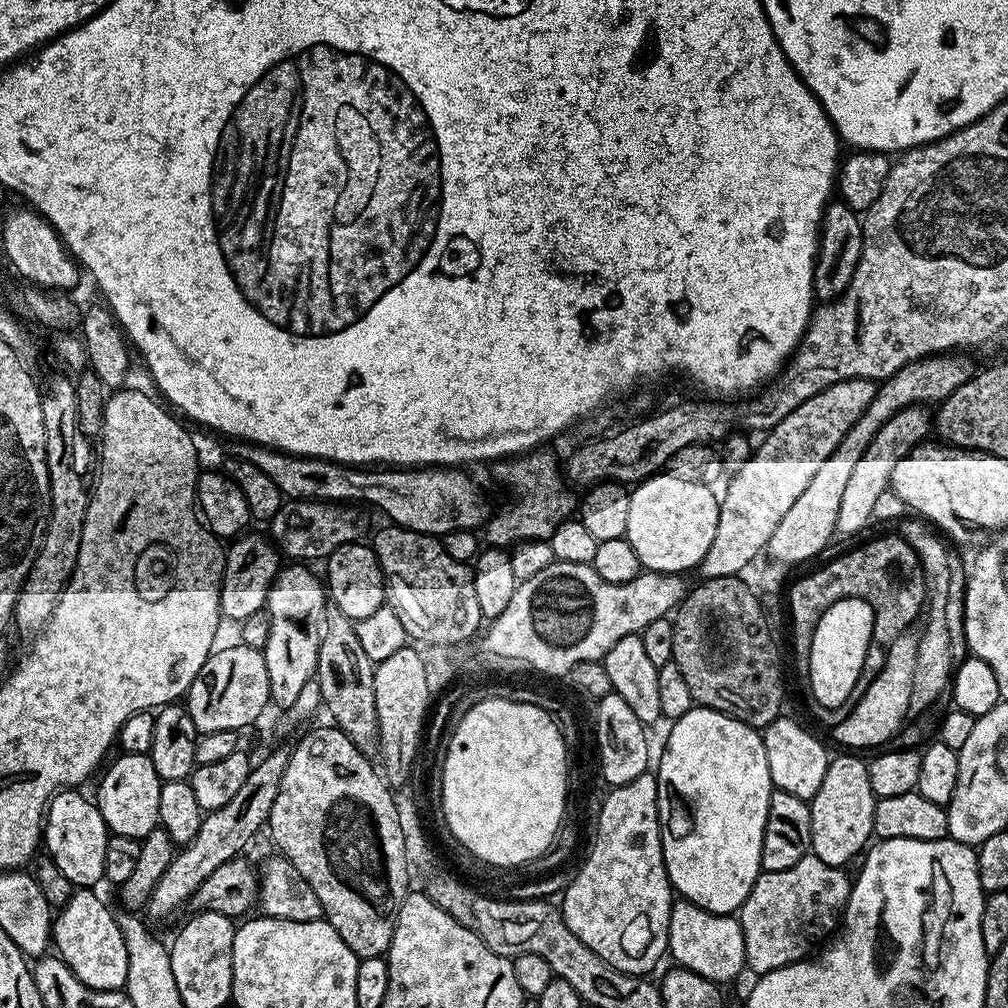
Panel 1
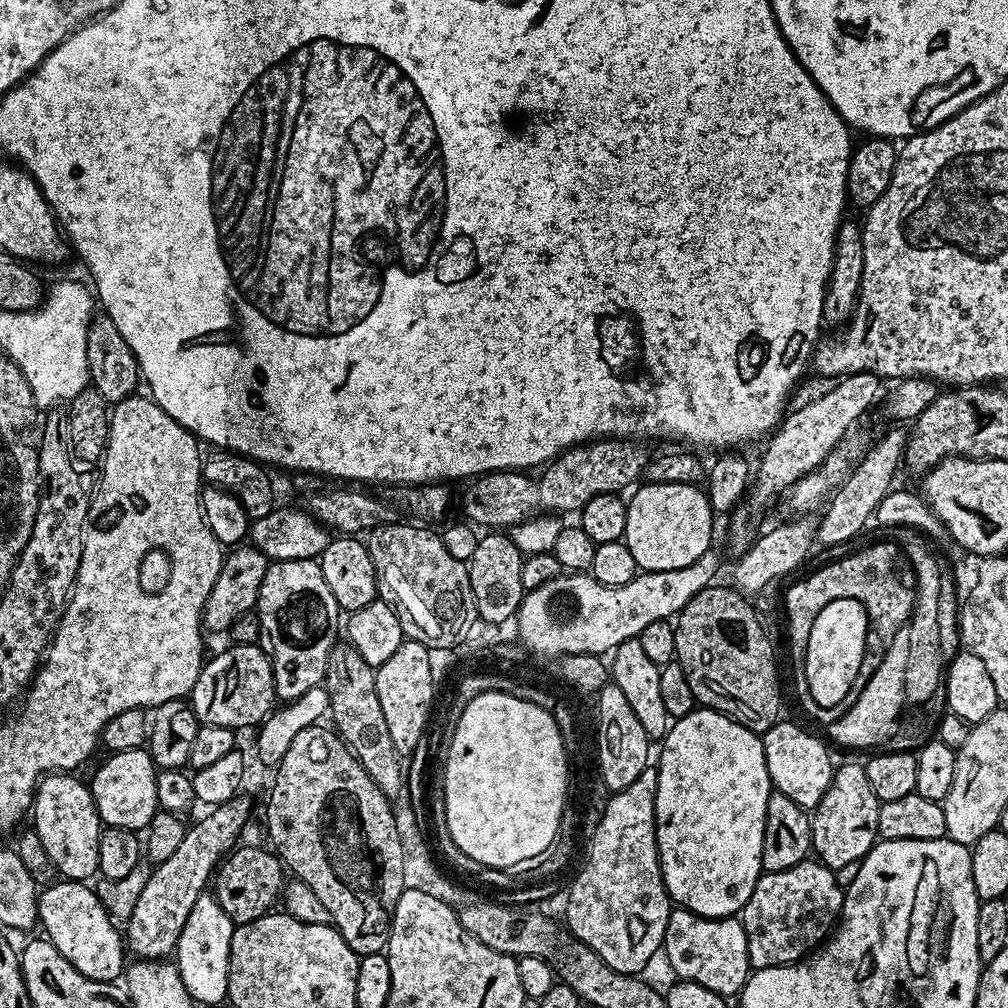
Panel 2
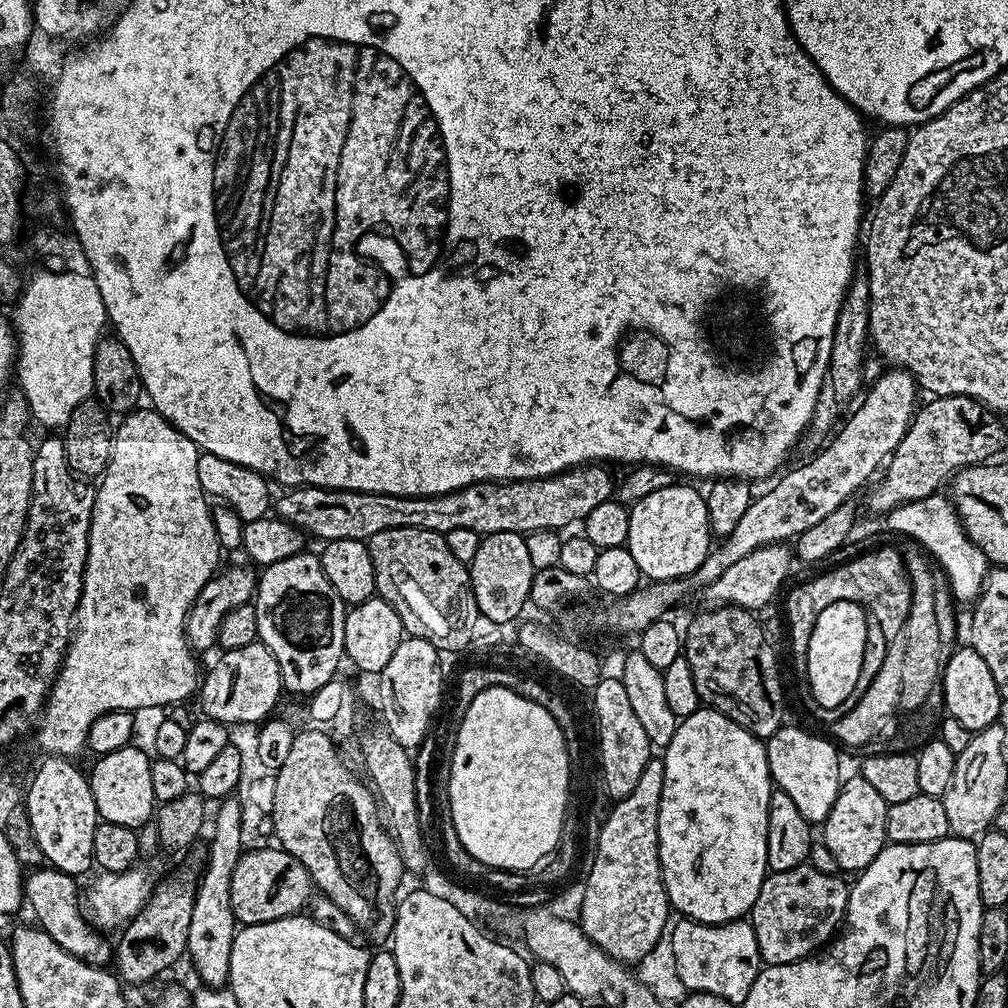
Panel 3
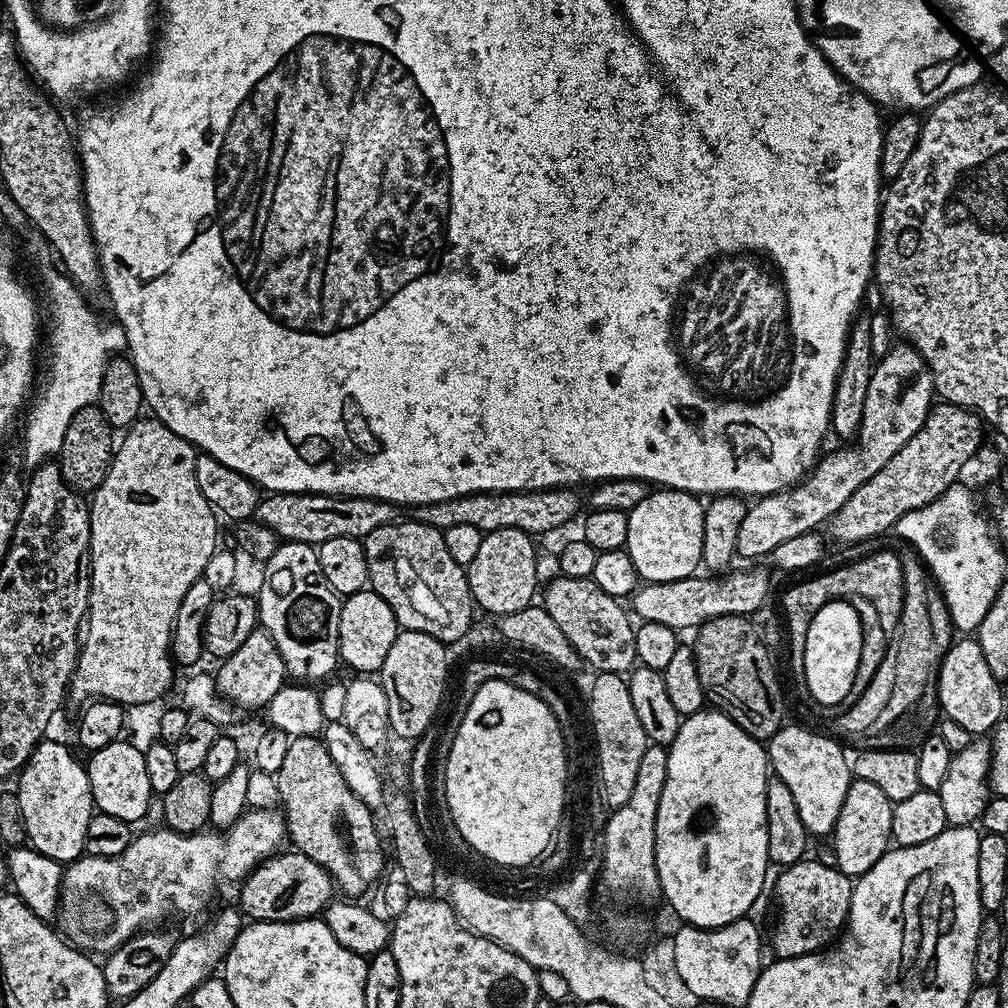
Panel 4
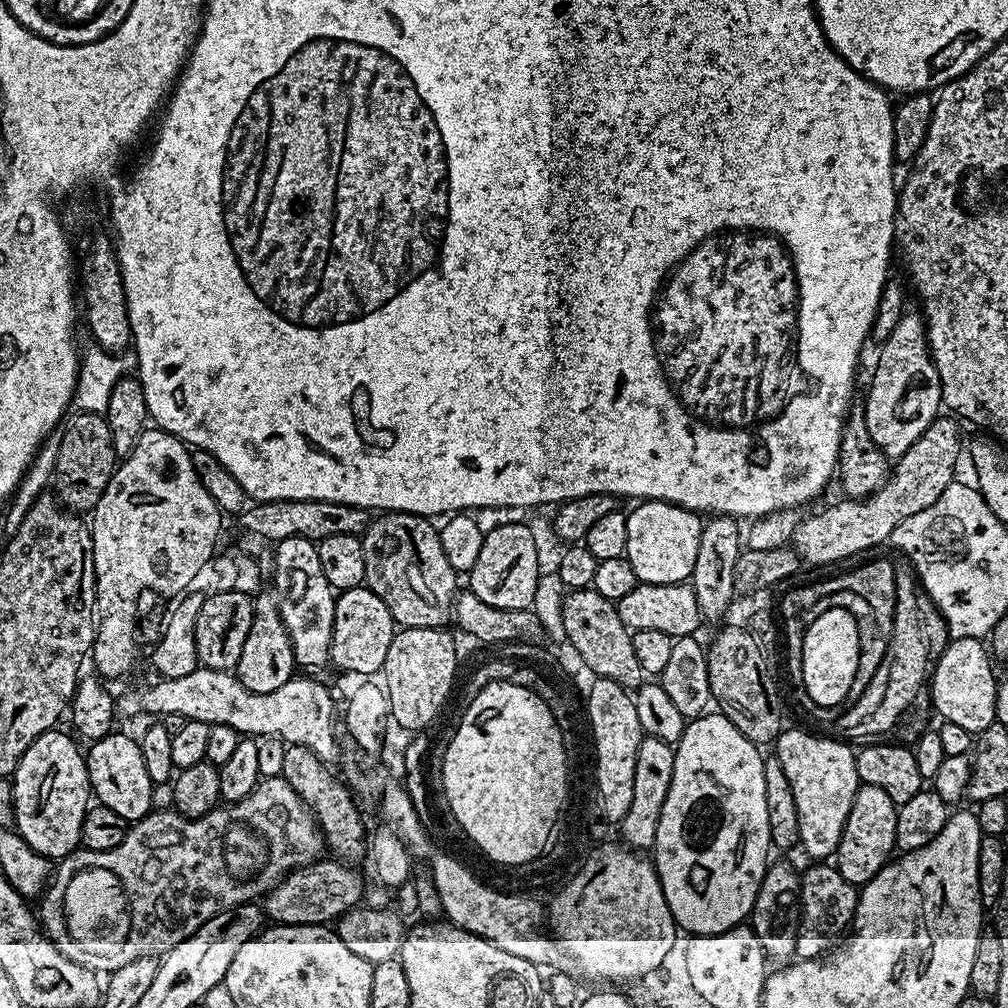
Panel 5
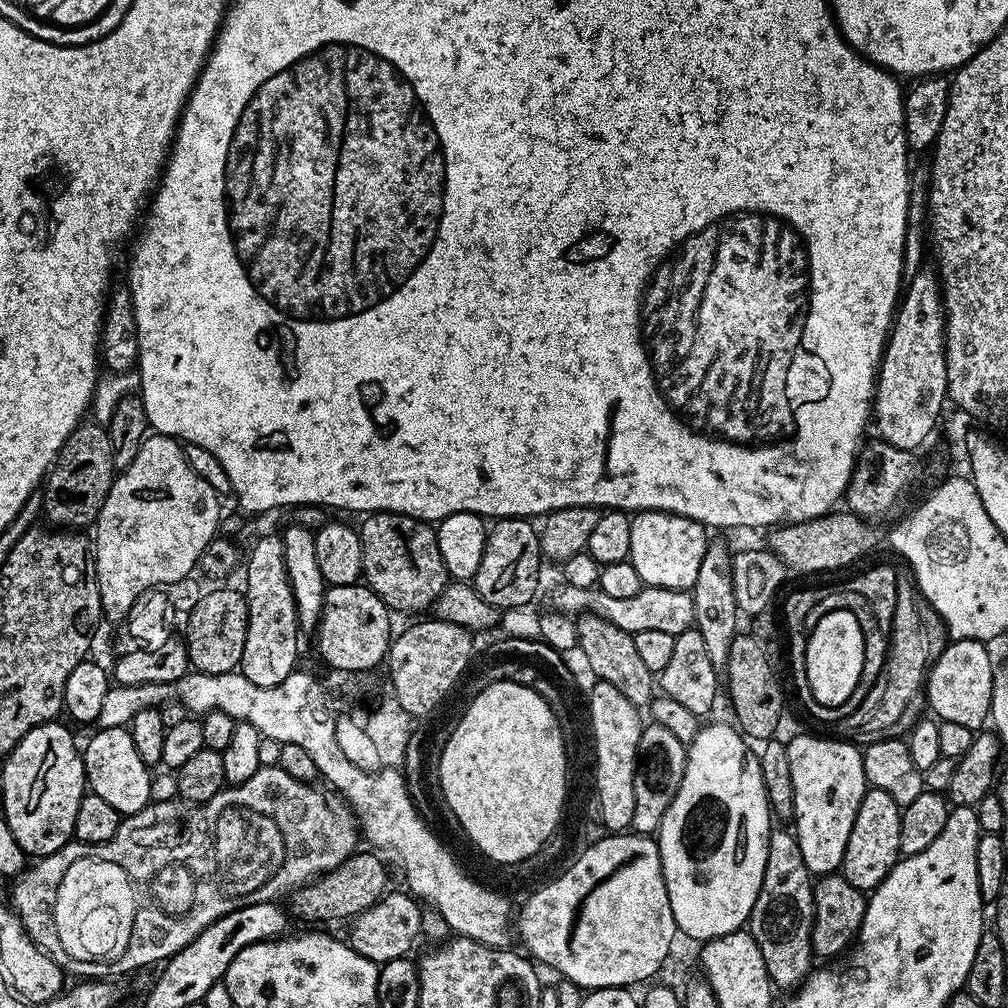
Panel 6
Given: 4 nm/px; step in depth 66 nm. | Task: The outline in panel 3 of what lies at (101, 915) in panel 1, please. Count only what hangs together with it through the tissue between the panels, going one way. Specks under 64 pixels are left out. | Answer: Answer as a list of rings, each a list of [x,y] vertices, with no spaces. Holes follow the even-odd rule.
[[[40,866],[29,871],[23,881],[26,904],[28,908],[32,907],[32,912],[36,915],[35,923],[43,928],[46,934],[50,934],[50,938],[54,938],[54,942],[58,942],[62,950],[74,954],[74,958],[97,966],[107,965],[113,959],[113,945],[110,940],[108,944],[104,937],[107,935],[103,931],[97,930],[90,923],[82,907],[81,893],[76,893],[77,881],[73,877],[59,872],[57,868]]]

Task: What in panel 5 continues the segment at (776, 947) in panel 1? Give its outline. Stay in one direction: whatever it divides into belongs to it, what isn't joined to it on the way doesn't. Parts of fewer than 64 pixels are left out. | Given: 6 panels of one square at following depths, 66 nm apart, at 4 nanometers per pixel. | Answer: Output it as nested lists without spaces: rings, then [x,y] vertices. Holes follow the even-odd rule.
[[[816,862],[811,866],[813,868],[803,869],[800,878],[800,925],[796,928],[796,956],[801,960],[824,955],[849,931],[856,917],[858,899],[857,885],[846,882],[846,878],[842,878],[840,871],[831,863]]]

